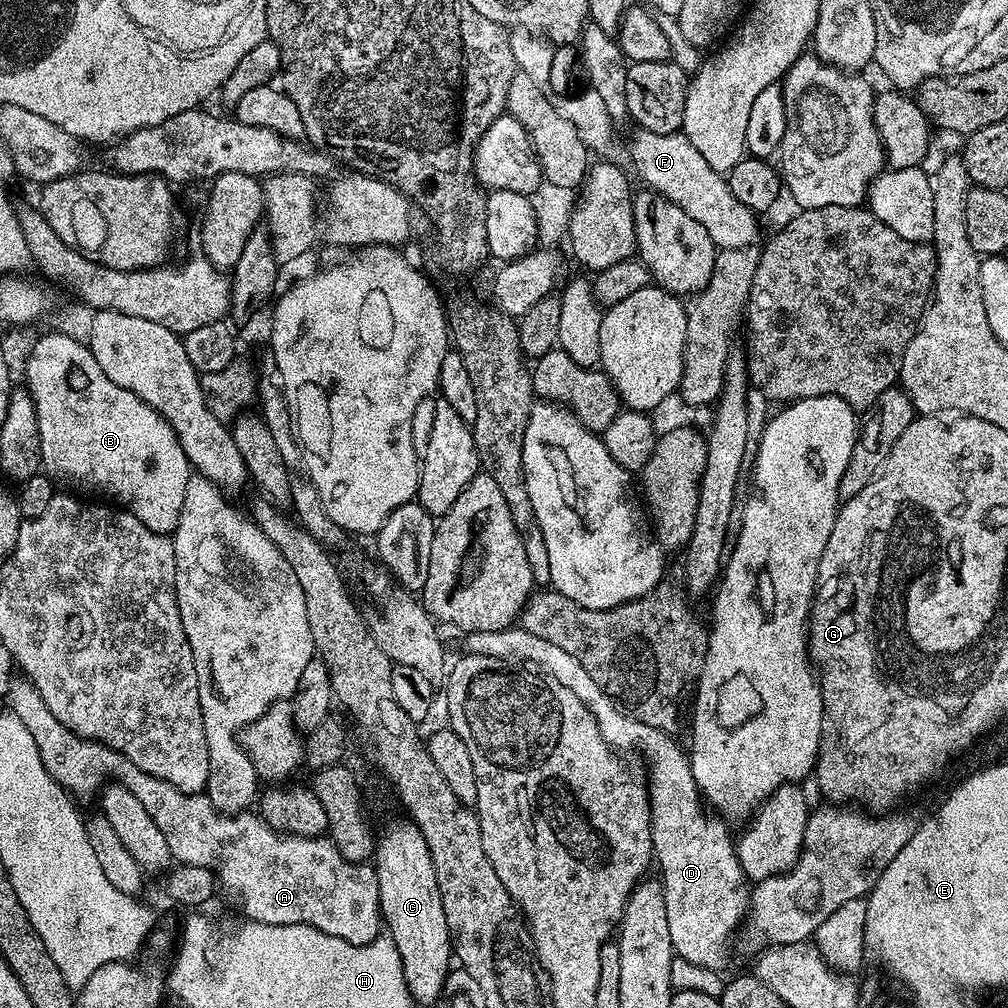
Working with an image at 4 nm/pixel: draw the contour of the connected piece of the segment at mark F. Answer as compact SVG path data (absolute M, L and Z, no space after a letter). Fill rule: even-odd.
M645 128L636 130L632 141L628 144L628 160L632 163L631 171L634 174L636 171L637 176L644 183L641 185L645 189L665 196L667 200L674 202L674 206L682 206L682 210L686 210L686 214L690 214L690 218L694 218L694 222L700 223L706 229L706 234L710 234L717 249L751 248L757 243L756 239L760 236L760 228L756 225L757 213L742 206L742 202L738 202L738 198L734 198L727 179L721 173L716 172L714 166L710 166L710 162L706 162L706 158L702 158L702 154L698 154L698 150L694 150L694 142L685 138L683 131L654 134Z

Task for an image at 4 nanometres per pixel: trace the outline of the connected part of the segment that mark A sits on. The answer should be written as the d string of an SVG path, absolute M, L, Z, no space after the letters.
M206 794L193 795L191 800L193 808L188 804L176 808L177 826L188 828L187 863L214 870L215 883L228 891L229 898L245 912L248 920L263 924L308 924L334 938L361 946L381 935L378 874L371 863L355 864L342 858L327 835L288 836L272 829L255 811L220 812Z

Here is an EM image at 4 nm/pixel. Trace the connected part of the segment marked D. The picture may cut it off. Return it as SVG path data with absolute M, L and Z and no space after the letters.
M521 626L503 628L502 630L478 630L464 632L463 651L470 656L485 656L498 658L505 662L515 661L515 656L526 660L527 665L538 669L547 679L555 680L566 686L590 710L592 717L598 722L599 732L603 740L614 750L620 748L640 748L642 755L648 759L648 772L652 777L646 780L648 801L652 803L652 854L655 863L660 864L659 879L664 885L664 901L666 902L666 922L670 926L670 942L673 953L680 956L688 964L697 964L700 968L720 968L728 960L728 943L732 935L737 935L742 921L748 915L750 903L750 881L745 876L740 859L736 856L736 846L733 837L728 837L729 825L719 815L713 814L706 807L700 794L700 788L694 782L692 761L689 755L672 741L673 737L656 727L646 726L619 708L616 702L609 698L594 678L590 677L582 667L578 658L571 657L566 650L559 649L554 642L539 638Z

